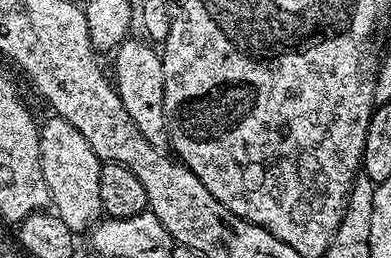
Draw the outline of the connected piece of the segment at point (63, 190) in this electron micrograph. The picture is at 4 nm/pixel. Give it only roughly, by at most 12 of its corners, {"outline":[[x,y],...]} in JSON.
{"outline":[[65,119],[40,124],[52,210],[88,232],[103,215],[103,161]]}

